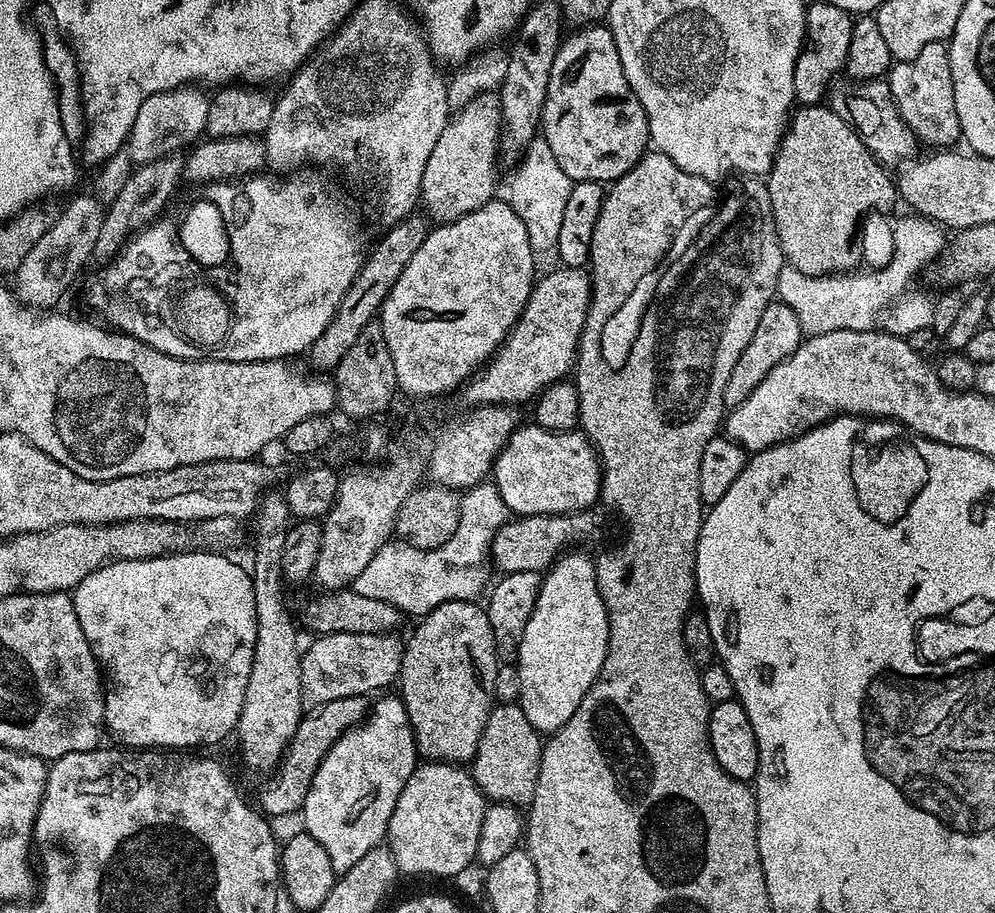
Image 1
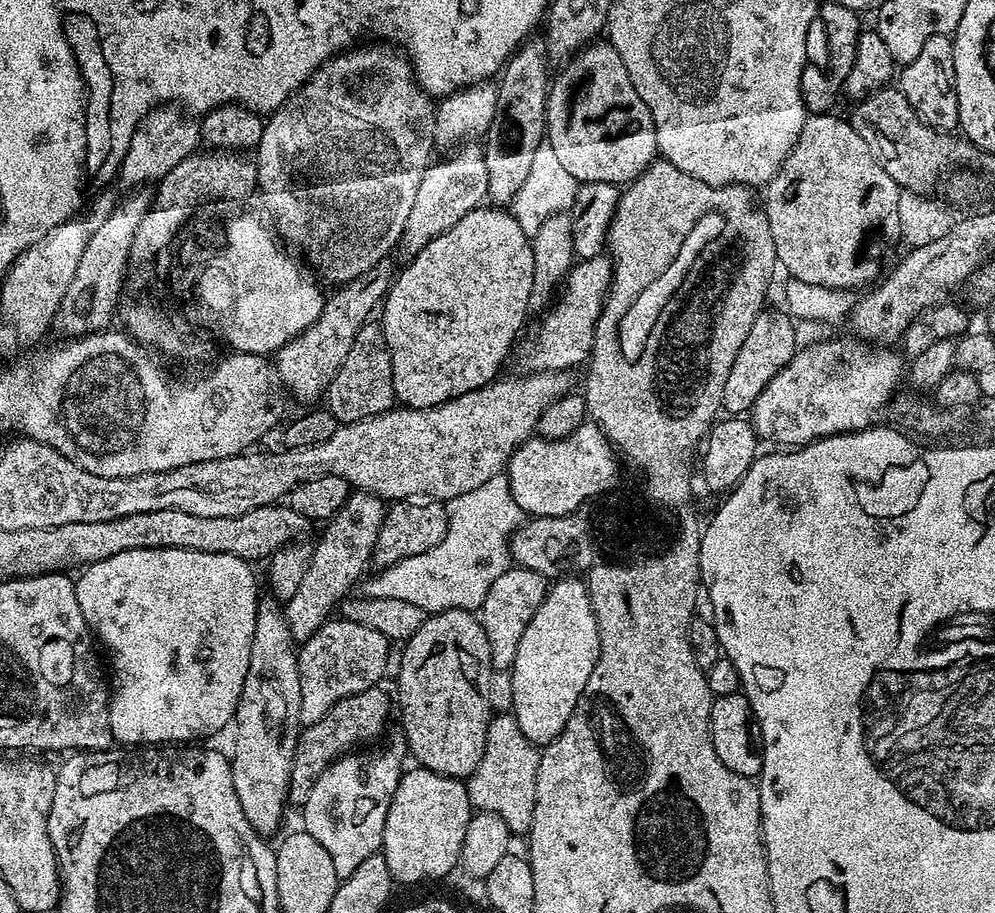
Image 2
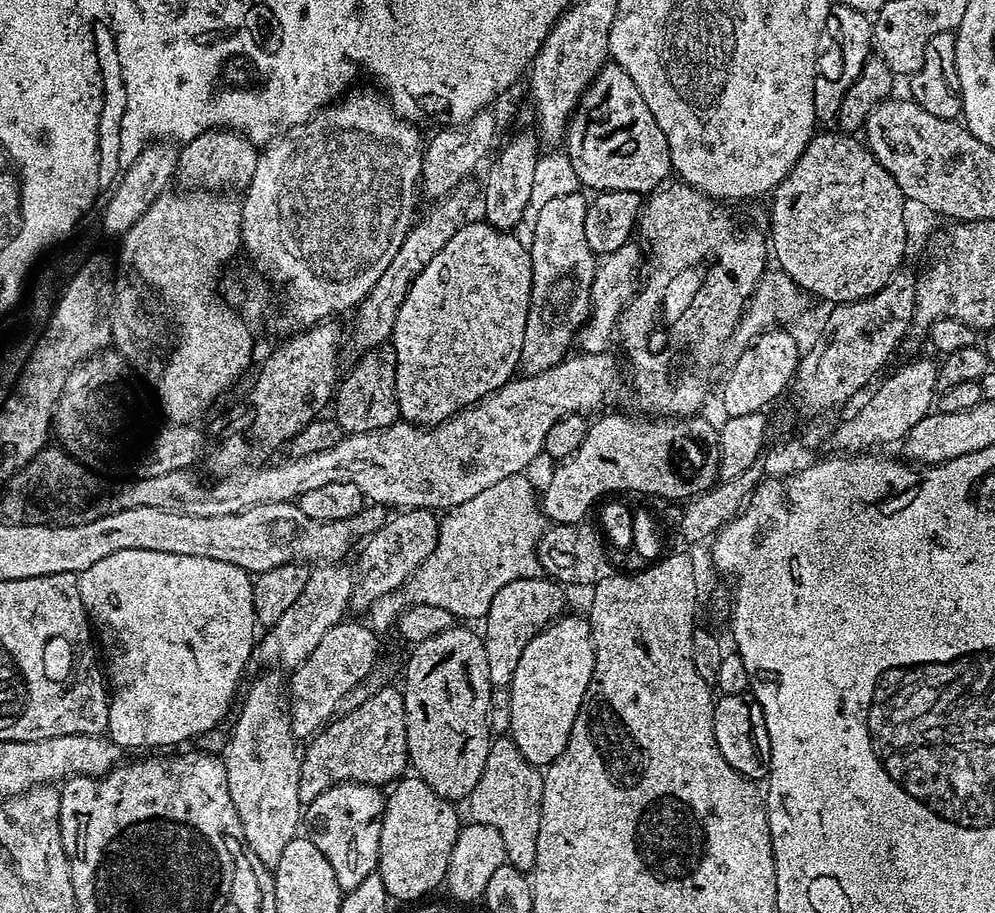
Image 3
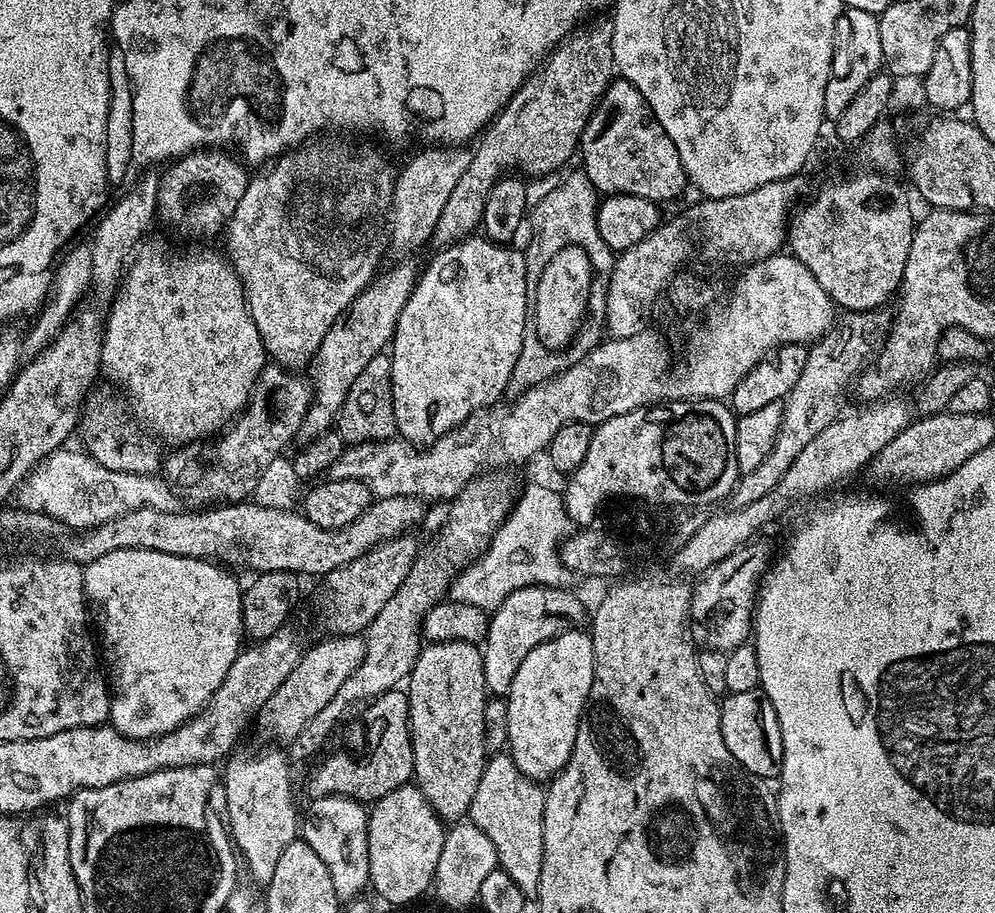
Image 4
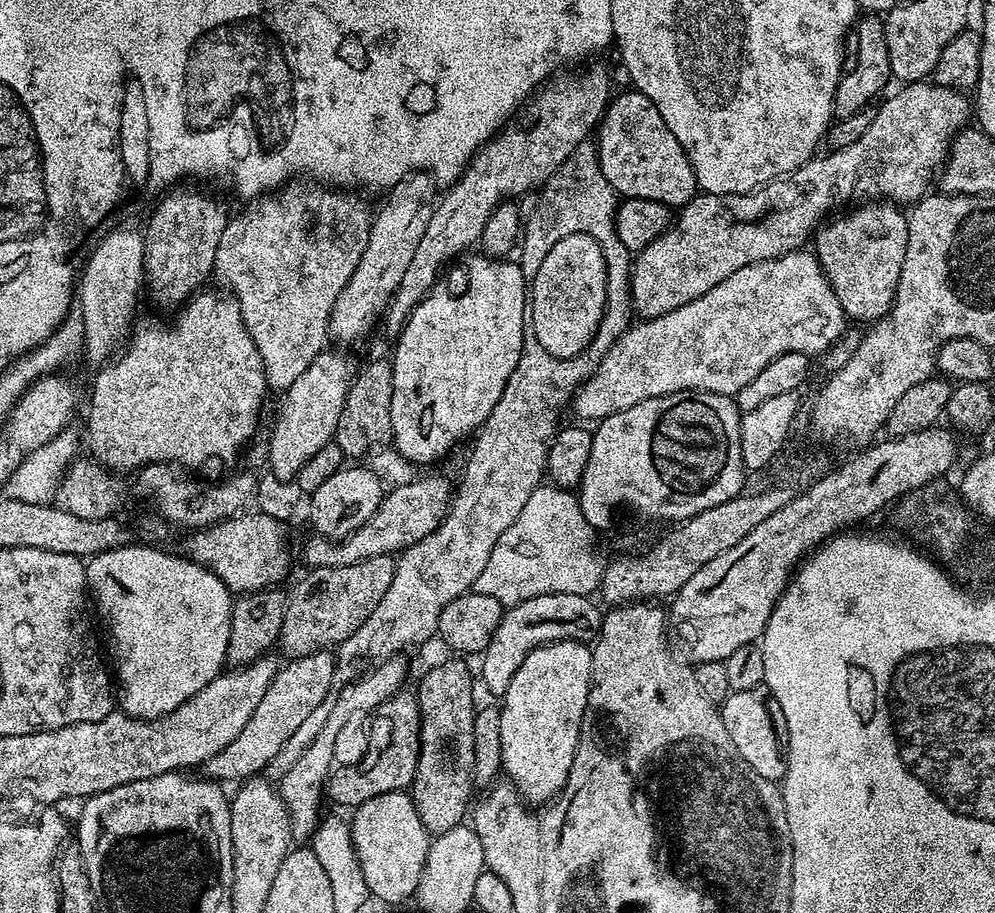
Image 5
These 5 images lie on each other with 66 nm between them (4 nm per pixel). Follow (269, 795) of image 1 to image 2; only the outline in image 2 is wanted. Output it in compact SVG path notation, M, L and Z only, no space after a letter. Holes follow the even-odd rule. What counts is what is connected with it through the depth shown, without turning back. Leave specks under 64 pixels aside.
M377 686L370 690L362 690L350 698L342 698L318 722L307 725L301 731L300 738L296 742L294 754L294 766L292 777L288 783L289 801L296 806L303 805L308 791L314 786L314 782L324 771L342 756L349 755L353 750L360 750L363 744L372 744L384 732L388 724L388 711L393 711L394 704L383 692L383 687Z

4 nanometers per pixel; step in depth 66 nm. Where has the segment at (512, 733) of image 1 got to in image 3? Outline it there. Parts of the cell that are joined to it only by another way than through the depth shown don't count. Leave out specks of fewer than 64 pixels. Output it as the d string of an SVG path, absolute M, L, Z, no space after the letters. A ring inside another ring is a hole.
M511 738L493 739L486 754L482 778L478 778L478 786L474 786L474 790L467 796L466 805L472 811L471 819L475 823L489 824L494 826L494 830L498 830L507 863L515 868L530 870L536 861L543 793L543 771L522 758L522 750L518 750Z

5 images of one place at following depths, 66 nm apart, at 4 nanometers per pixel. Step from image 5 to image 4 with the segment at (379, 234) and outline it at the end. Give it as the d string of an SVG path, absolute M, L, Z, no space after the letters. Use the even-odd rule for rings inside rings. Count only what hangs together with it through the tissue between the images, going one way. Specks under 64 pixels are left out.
M424 146L421 148L424 149L417 156L410 157L404 169L402 167L399 169L396 186L392 191L390 244L393 249L396 247L400 254L412 254L415 248L429 243L432 231L438 226L438 218L442 218L442 210L446 207L450 193L454 191L454 186L458 186L458 178L466 174L472 157L472 152L464 146Z

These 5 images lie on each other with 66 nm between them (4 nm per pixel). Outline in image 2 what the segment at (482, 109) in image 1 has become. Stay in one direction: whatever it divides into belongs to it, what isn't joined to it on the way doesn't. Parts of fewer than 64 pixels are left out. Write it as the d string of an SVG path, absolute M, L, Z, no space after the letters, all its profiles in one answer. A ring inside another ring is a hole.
M464 146L457 152L460 152L457 156L452 156L441 164L433 162L428 165L422 178L422 186L418 186L410 218L406 218L406 230L399 243L399 247L405 248L408 254L421 252L430 241L450 231L462 218L466 218L466 214L470 214L488 200L483 151L476 146Z

